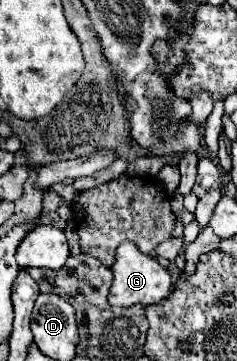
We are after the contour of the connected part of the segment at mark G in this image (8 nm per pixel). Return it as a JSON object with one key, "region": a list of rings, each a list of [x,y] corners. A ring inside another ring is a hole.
{"region":[[[123,242],[117,248],[117,260],[111,266],[113,270],[113,286],[109,292],[109,304],[111,306],[131,306],[141,302],[143,306],[161,302],[171,294],[171,276],[167,268],[163,268],[153,256],[143,254],[133,242]]]}

